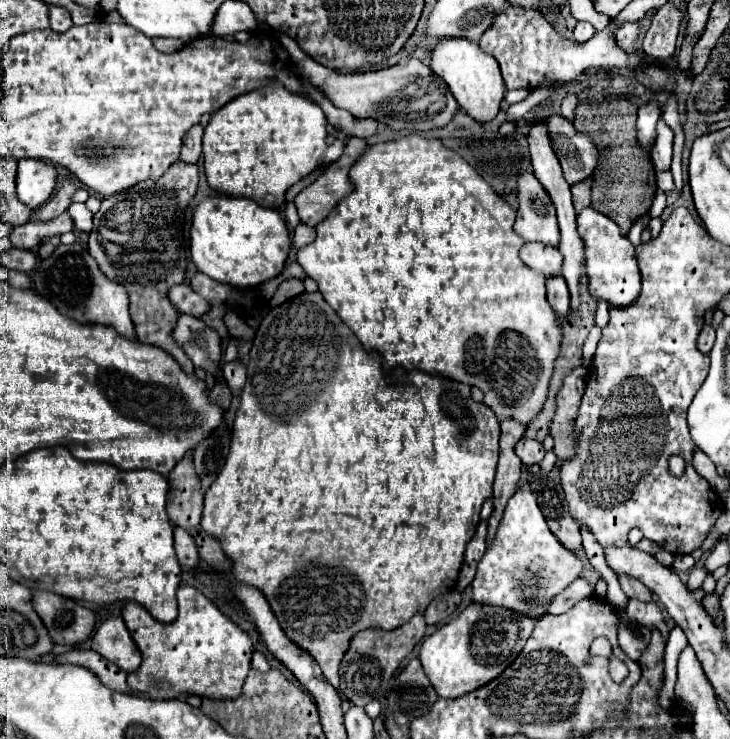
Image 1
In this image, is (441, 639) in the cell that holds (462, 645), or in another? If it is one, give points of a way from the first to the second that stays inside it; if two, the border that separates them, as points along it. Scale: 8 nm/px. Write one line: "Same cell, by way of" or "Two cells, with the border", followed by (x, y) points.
Same cell, by way of (450, 651), (433, 647)

